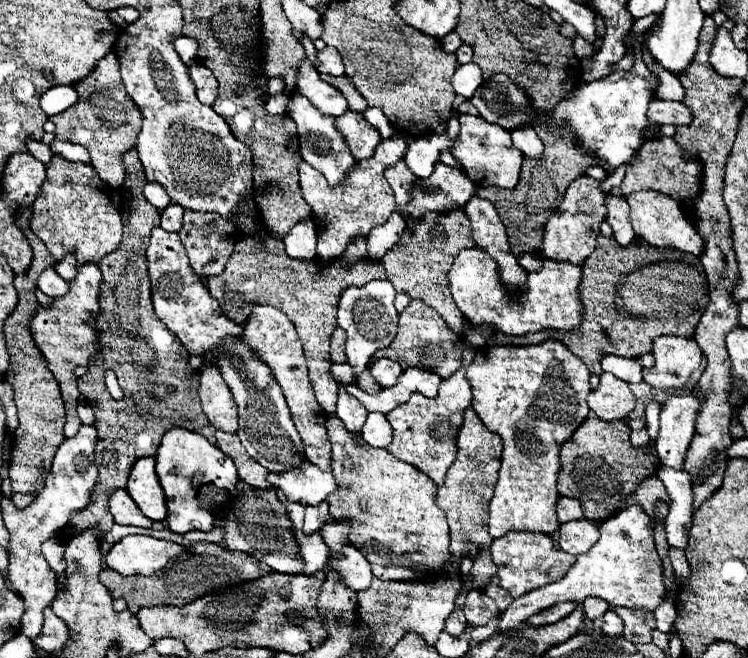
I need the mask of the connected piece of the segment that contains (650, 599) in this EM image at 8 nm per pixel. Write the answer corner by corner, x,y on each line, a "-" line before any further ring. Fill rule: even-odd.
632,505
618,515
606,519
600,525
598,543
584,555
576,559
570,571
550,585
534,589
524,597
512,601
512,605
500,615
500,623
496,633
506,633
518,629
526,623
534,613
548,609
550,605
572,601
582,603
586,597
600,597
608,601
612,607
628,607
628,609
648,609
654,611
664,601
664,585
662,585
662,559
654,547
654,533
650,527
650,517
642,513
638,505

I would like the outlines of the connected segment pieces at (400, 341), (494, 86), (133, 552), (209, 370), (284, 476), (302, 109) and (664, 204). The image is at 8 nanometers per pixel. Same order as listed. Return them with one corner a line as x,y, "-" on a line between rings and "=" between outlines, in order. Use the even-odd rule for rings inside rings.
410,301
410,305
400,315
398,335
394,337
394,341
390,343
388,349
380,349
378,353
374,353
374,361
380,357
398,361
402,365
402,369
420,367
420,369
432,371
432,373
440,375
442,379
446,379
462,365
462,337
452,333
434,309
426,307
422,301
=
504,73
482,83
470,103
478,107
488,123
496,123
508,131
530,123
532,117
530,99
=
128,535
106,553
104,561
120,575
152,575
182,551
184,547
172,541
148,535
=
206,367
200,373
198,397
210,423
226,433
238,431
238,411
228,385
216,367
=
304,461
300,467
286,473
270,473
268,481
274,483
276,489
282,489
288,501
304,505
318,505
336,489
334,475
318,469
310,461
=
294,93
290,97
288,103
288,115
292,117
292,121
298,127
298,139
300,139
300,155
302,159
312,165
316,171
324,173
324,177
328,179
330,185
338,185
342,181
342,177
354,167
354,157
350,155
350,149
346,145
346,141
342,139
342,135
336,131
334,127
334,119
332,117
324,117
322,113
318,113
318,109
314,109
314,105
302,97
300,93
=
638,191
638,193
632,193
630,197
626,197
626,201
630,205
630,221
634,225
634,233
638,237
642,237
644,241
648,241
654,247
682,249
696,257
700,257
704,253
702,237
692,227
692,223
686,221
682,209
678,207
676,201
672,201
672,197
656,193
656,191

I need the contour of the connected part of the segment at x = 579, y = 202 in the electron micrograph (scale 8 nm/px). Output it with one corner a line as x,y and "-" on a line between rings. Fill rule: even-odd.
584,175
584,177
578,177
566,189
564,201
544,225
544,241
542,241
540,251
546,259
570,261
574,265
582,265
582,261
594,251
596,237
600,235
600,223
606,217
604,193
598,187
600,187
600,181

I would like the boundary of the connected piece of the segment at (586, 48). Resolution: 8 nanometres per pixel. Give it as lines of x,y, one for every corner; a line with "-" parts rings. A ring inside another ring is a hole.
574,37
574,53
578,59
584,59
584,57
592,57
596,53
596,47
588,41
584,41
582,37

